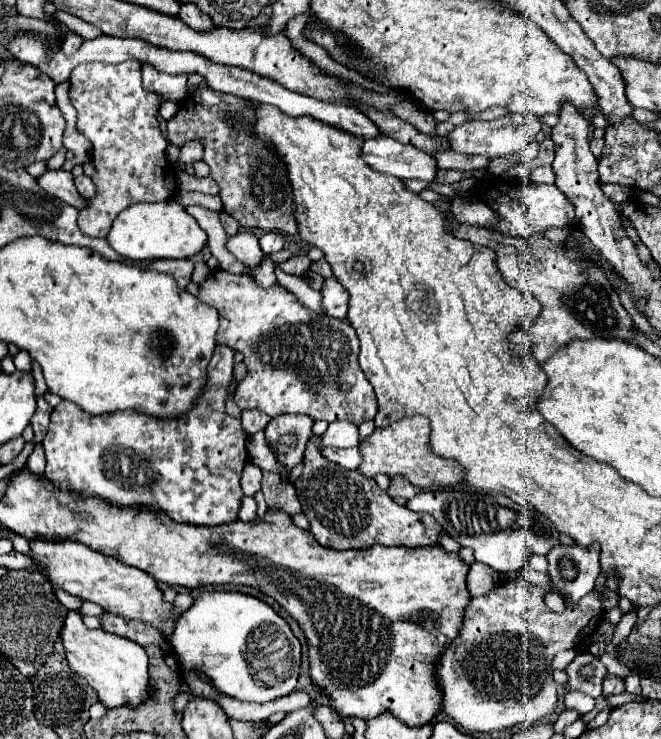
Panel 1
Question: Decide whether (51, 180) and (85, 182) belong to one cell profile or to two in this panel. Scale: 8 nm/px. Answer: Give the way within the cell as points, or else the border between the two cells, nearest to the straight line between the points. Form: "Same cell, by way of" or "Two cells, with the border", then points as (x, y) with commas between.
Two cells, with the border (75, 179), (74, 185), (76, 186), (77, 192), (81, 195), (81, 198), (84, 198), (85, 202), (87, 202)

